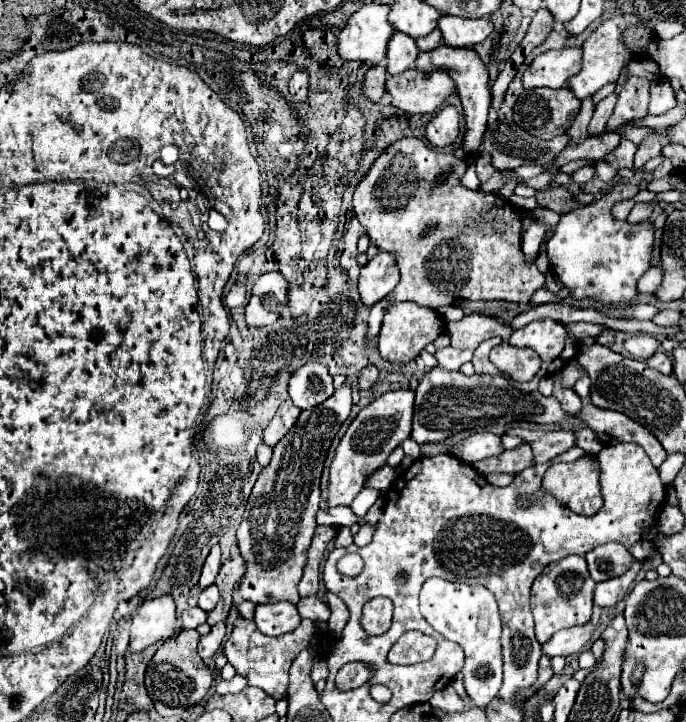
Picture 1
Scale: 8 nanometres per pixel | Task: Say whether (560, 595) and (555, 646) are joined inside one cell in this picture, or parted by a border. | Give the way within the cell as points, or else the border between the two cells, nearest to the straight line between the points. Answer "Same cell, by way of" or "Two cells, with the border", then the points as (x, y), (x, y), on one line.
Two cells, with the border (542, 644), (559, 631), (567, 630), (571, 627), (586, 626), (587, 623), (594, 620)

